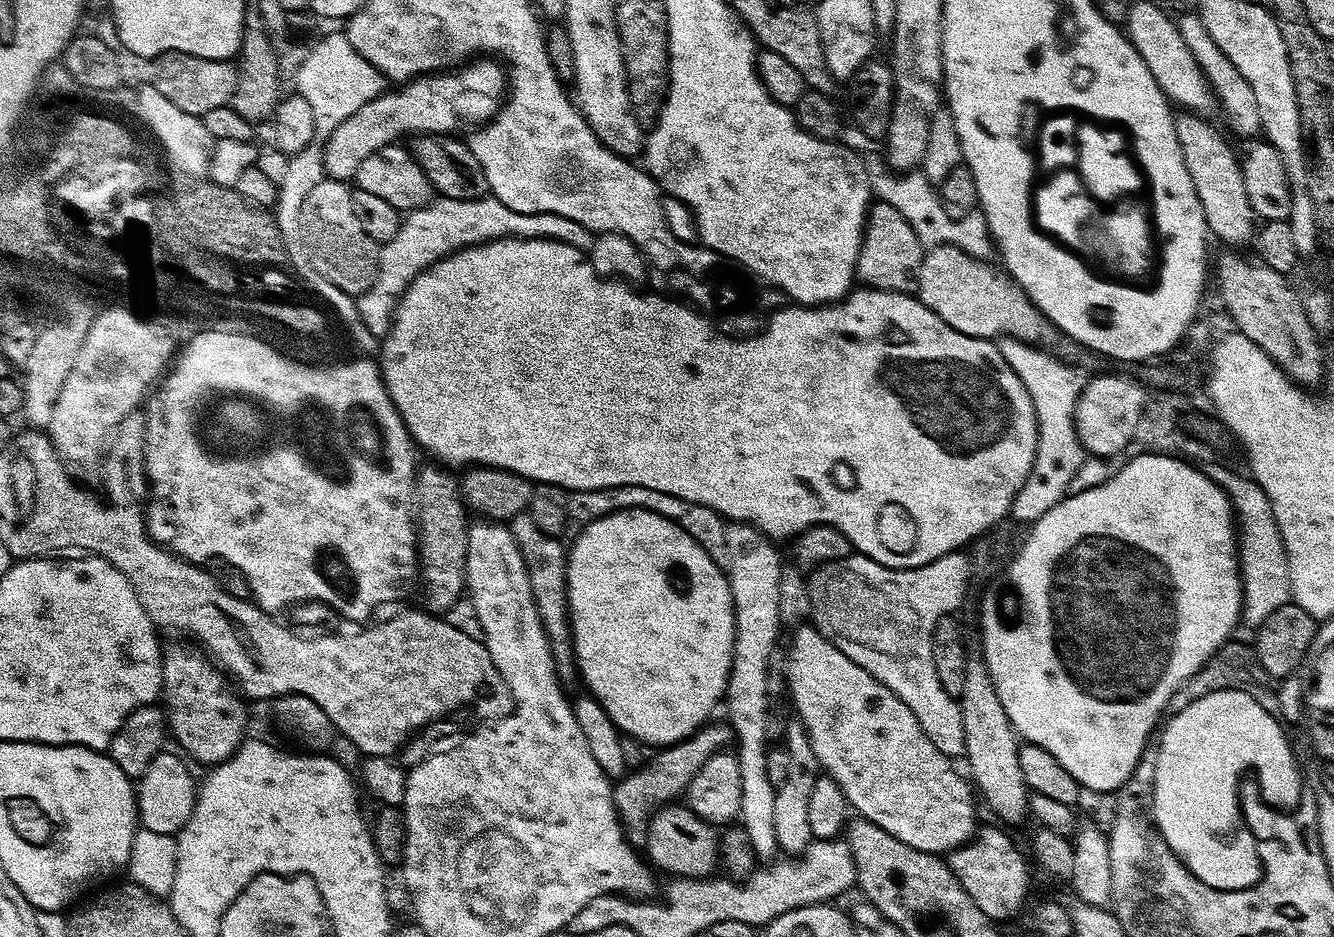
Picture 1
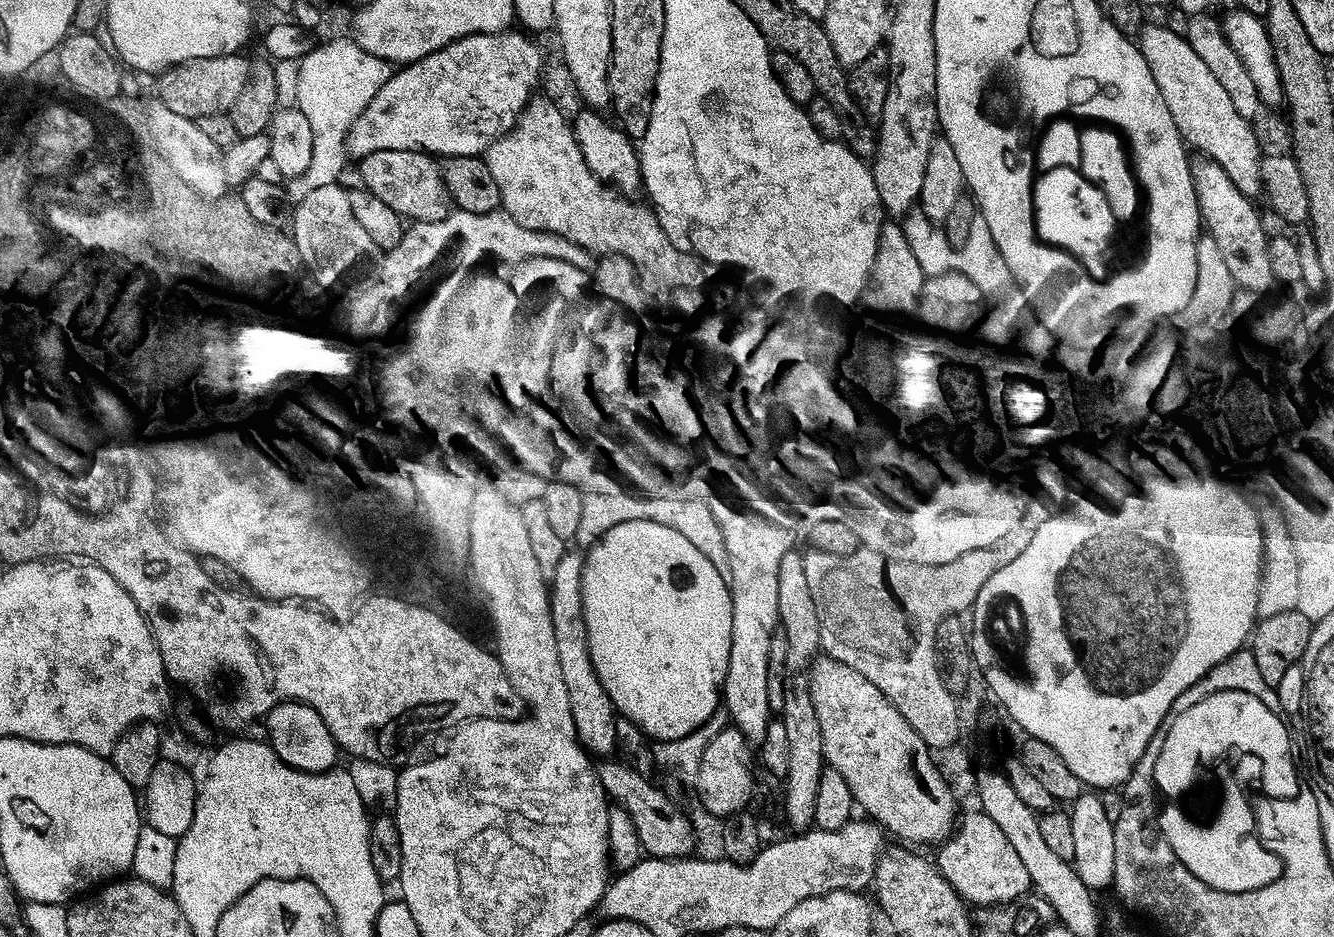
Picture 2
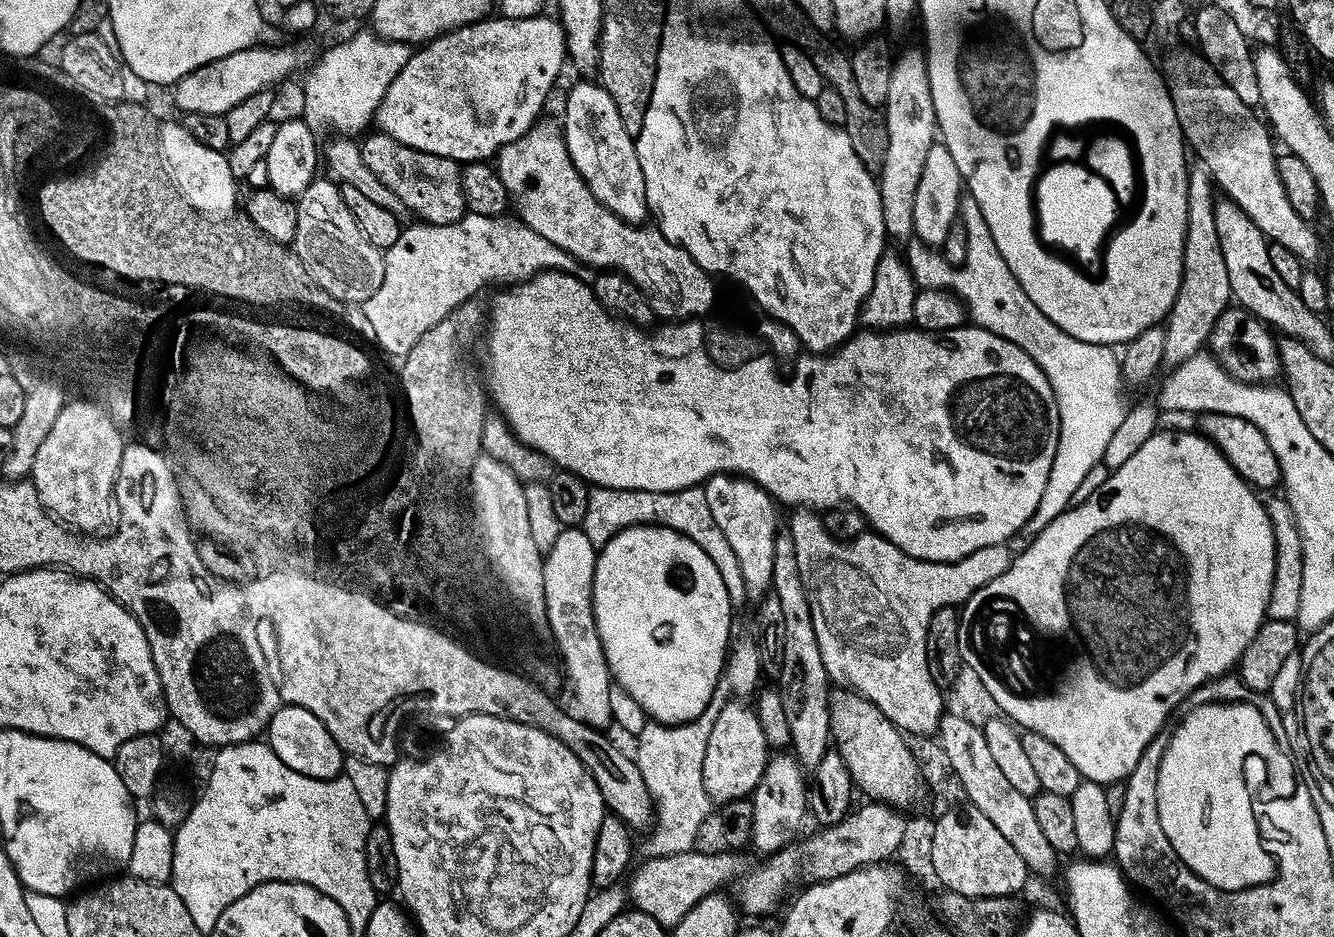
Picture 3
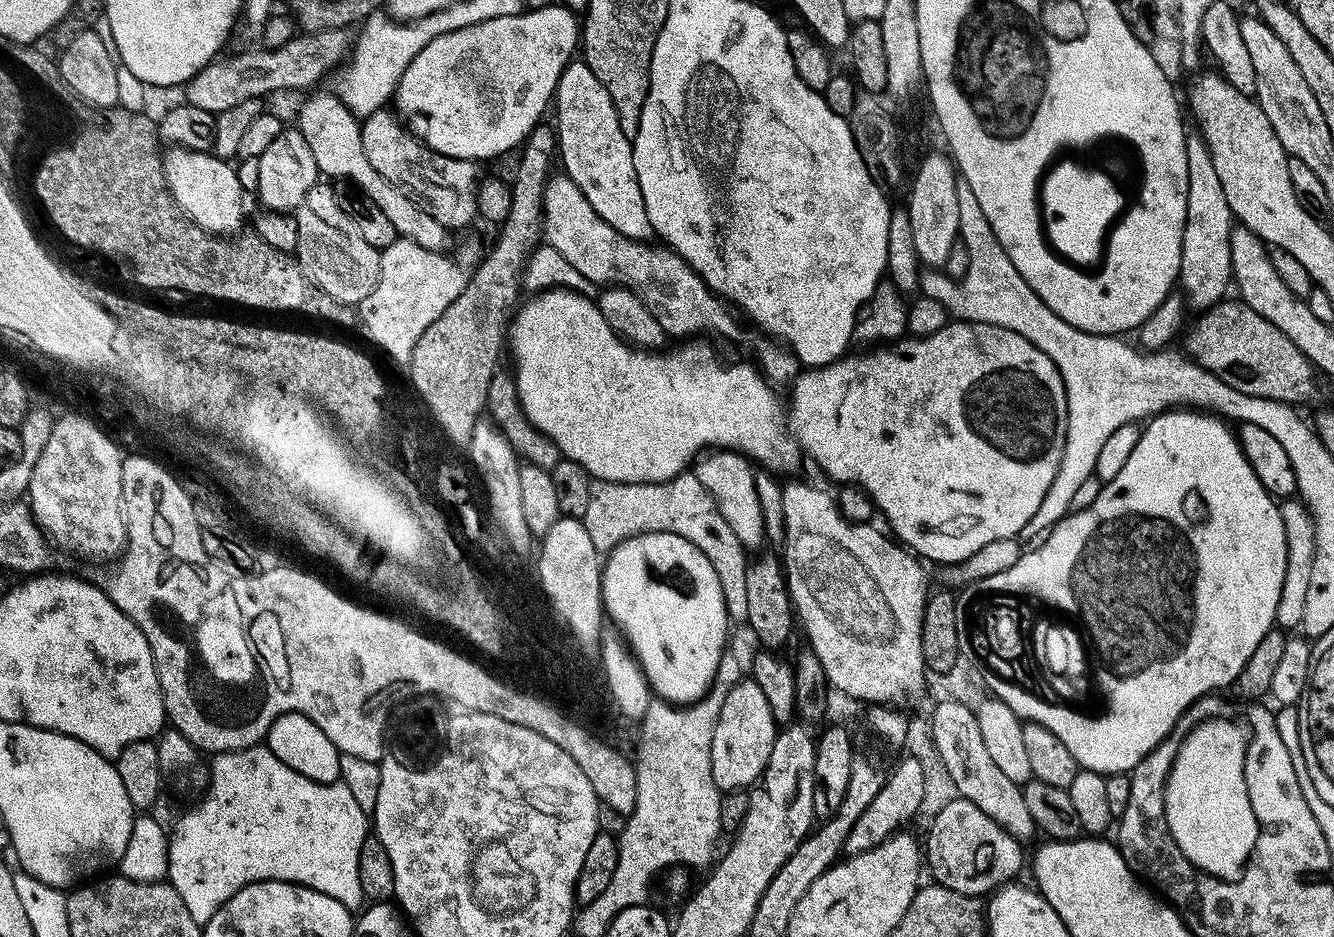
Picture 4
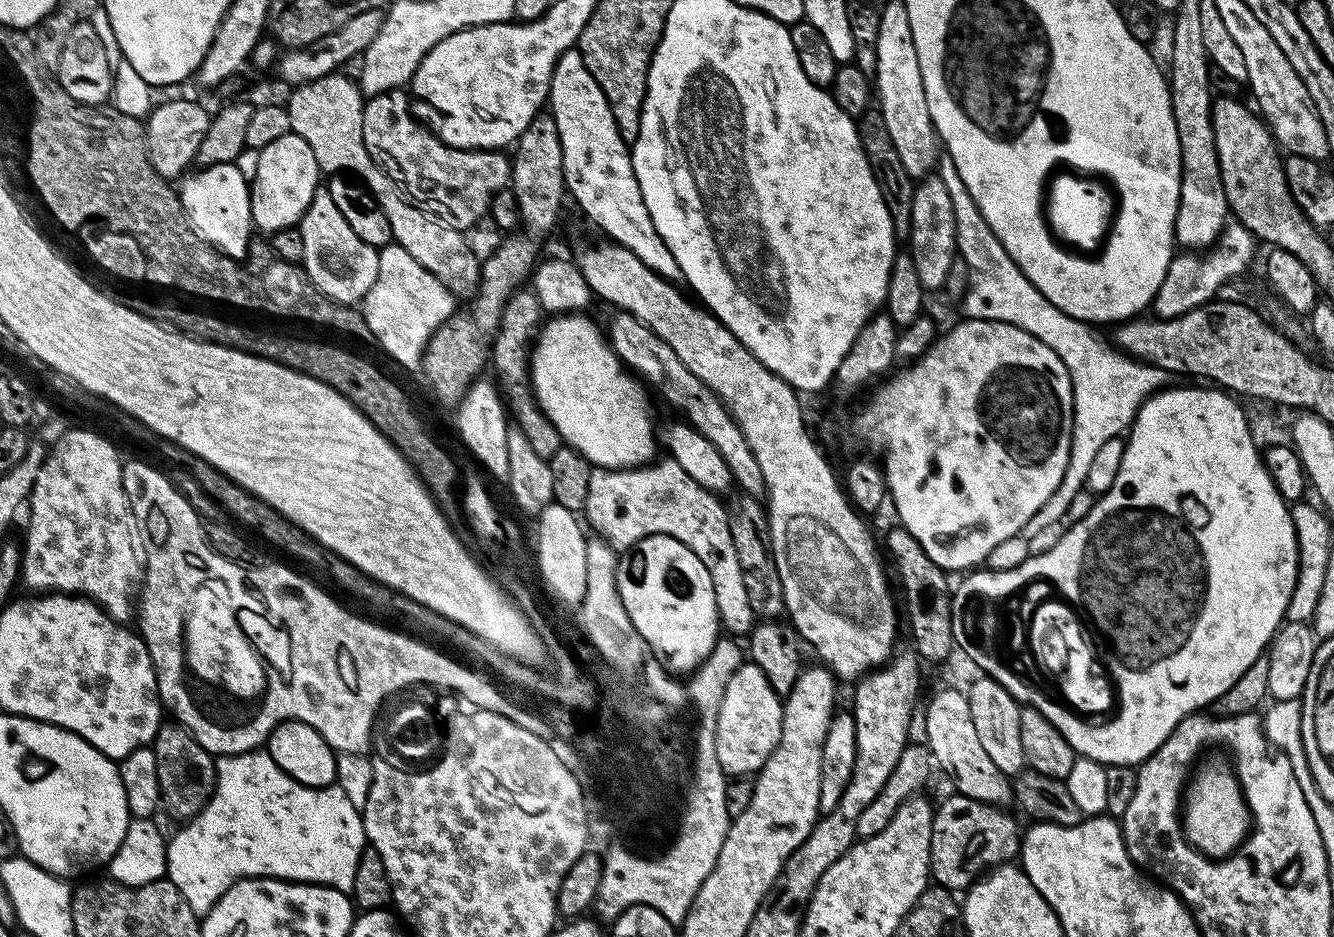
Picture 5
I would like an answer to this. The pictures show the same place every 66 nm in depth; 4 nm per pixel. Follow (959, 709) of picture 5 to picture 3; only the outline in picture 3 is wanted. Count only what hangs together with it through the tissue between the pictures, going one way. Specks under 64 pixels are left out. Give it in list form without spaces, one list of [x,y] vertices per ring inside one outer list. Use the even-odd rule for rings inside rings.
[[[945,713],[943,719],[940,720],[938,741],[950,760],[951,773],[955,778],[957,776],[969,798],[967,801],[985,814],[994,826],[997,826],[1006,842],[1010,842],[1010,846],[1013,846],[1026,862],[1031,875],[1050,877],[1058,866],[1059,855],[1039,829],[1031,797],[1019,793],[996,765],[990,746],[986,743],[983,729],[968,722],[966,718]]]

